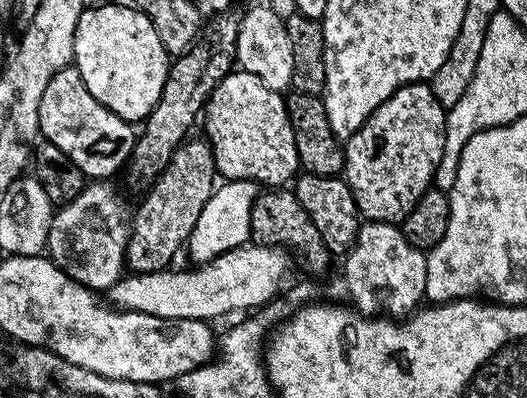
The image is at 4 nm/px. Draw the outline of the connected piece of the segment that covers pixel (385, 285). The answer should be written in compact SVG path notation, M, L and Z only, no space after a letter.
M365 221L358 232L356 243L352 245L343 262L344 282L348 285L349 296L352 297L351 305L359 313L400 320L421 305L426 288L428 259L425 251L414 248L414 244L406 240L399 225Z

